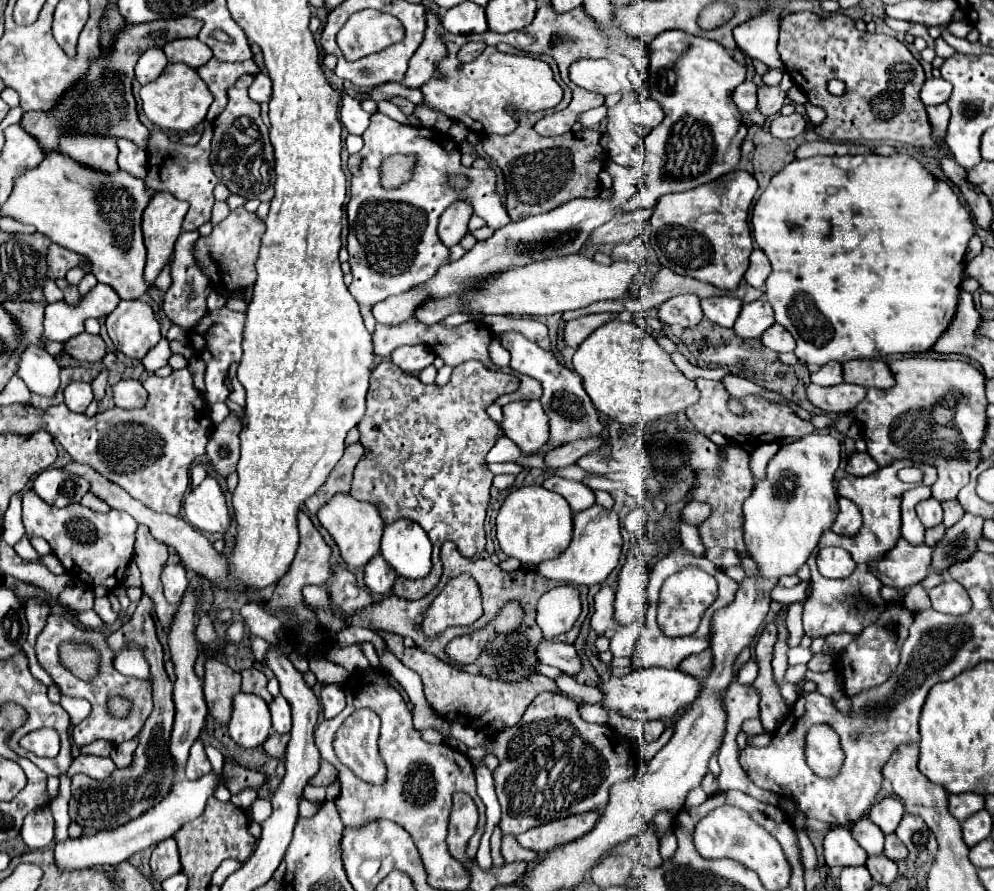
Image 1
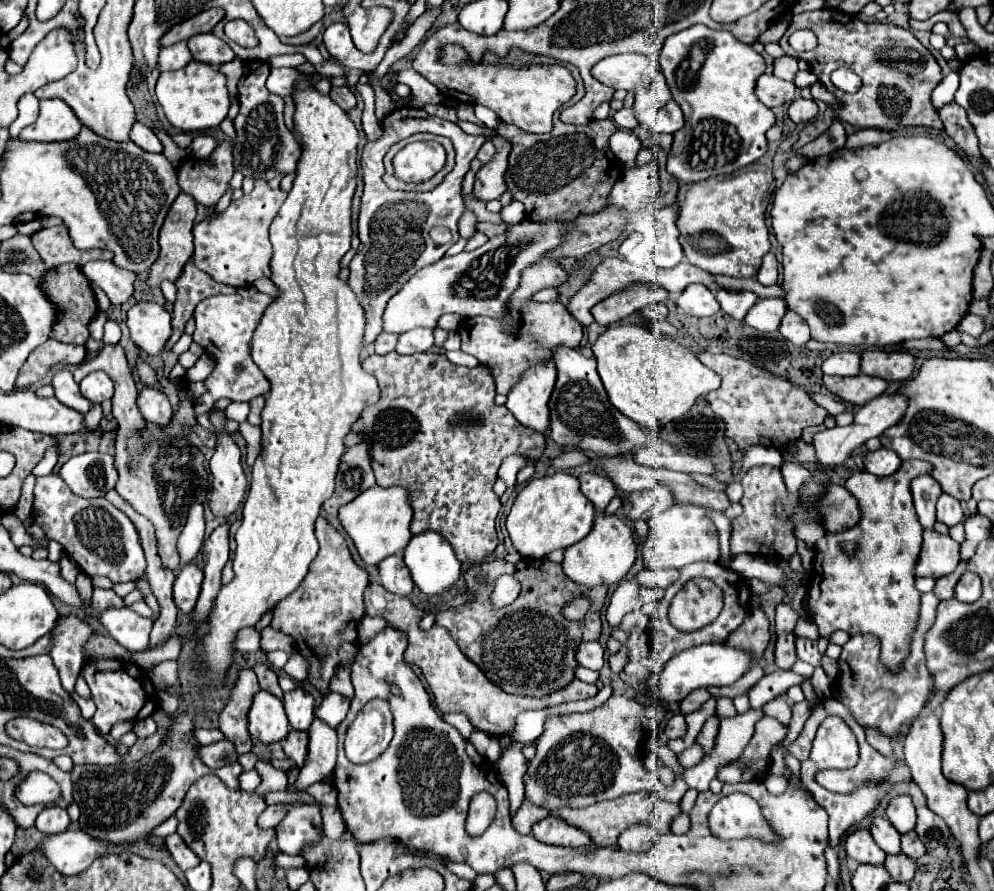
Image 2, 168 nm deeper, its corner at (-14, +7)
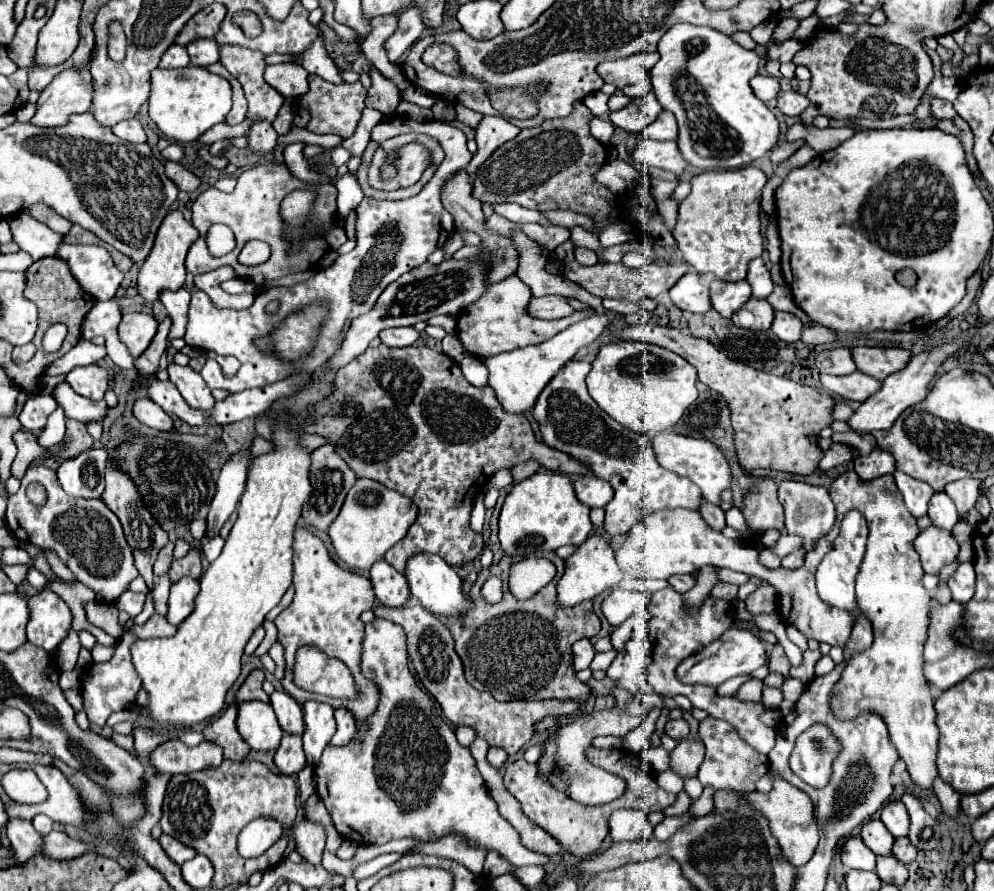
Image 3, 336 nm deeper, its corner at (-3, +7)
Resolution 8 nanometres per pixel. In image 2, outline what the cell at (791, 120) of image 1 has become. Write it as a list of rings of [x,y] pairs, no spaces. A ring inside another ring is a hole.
[[[796,98],[790,108],[788,108],[788,116],[792,118],[792,122],[796,124],[806,124],[810,122],[814,116],[818,114],[818,104],[814,100],[806,100],[806,98]]]

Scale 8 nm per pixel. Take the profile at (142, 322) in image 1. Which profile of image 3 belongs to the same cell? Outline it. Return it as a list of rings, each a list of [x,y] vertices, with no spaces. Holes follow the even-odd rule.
[[[143,312],[123,314],[119,324],[119,338],[127,344],[133,358],[139,358],[145,352],[155,332],[157,332],[157,320]]]

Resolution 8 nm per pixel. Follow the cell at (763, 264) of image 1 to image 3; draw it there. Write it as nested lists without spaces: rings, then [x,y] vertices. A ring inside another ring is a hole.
[[[755,258],[749,262],[749,272],[747,272],[747,282],[753,288],[755,298],[767,298],[773,290],[773,280],[771,274],[763,262],[763,258]]]

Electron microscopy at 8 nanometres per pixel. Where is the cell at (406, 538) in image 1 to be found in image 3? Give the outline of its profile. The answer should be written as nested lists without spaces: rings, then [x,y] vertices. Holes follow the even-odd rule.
[[[413,554],[407,560],[405,576],[407,576],[407,582],[409,582],[411,594],[419,600],[419,604],[425,610],[429,610],[429,612],[433,612],[433,614],[437,614],[441,618],[445,618],[445,616],[459,616],[459,614],[463,614],[471,606],[469,598],[463,596],[463,592],[461,592],[461,578],[437,554]]]

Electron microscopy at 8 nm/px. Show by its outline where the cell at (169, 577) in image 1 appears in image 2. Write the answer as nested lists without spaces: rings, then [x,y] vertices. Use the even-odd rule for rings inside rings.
[[[194,564],[186,566],[180,576],[176,578],[174,582],[174,602],[178,606],[180,612],[184,614],[190,614],[196,606],[196,600],[200,596],[200,590],[202,590],[202,570],[196,568]]]

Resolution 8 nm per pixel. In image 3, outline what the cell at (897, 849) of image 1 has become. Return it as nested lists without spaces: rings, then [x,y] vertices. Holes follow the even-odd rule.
[[[897,838],[893,844],[893,856],[903,864],[911,864],[917,856],[917,848],[911,846],[909,838]]]

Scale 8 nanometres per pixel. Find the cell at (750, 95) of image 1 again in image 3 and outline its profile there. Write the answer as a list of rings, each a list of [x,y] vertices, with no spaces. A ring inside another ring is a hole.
[[[757,74],[753,80],[751,80],[751,88],[753,88],[753,94],[761,100],[761,102],[769,102],[773,98],[777,98],[779,90],[781,90],[781,84],[777,78],[773,76],[761,76]]]

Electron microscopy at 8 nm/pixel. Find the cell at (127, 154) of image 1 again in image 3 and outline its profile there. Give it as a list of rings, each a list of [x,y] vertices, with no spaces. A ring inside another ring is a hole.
[[[137,118],[123,120],[123,122],[115,124],[111,130],[113,130],[115,136],[119,136],[119,138],[125,140],[125,142],[133,142],[133,144],[143,144],[143,142],[147,142],[145,130],[143,130],[143,126],[141,126],[141,122],[139,122]]]

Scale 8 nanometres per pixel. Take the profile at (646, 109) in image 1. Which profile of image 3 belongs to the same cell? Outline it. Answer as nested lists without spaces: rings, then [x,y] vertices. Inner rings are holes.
[[[663,110],[659,114],[659,118],[651,126],[647,126],[645,132],[653,140],[675,140],[677,138],[677,120],[671,112]]]

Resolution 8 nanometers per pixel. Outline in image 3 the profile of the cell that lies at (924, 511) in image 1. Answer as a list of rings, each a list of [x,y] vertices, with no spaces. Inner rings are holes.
[[[935,492],[931,496],[931,502],[929,502],[929,518],[931,518],[933,526],[943,528],[943,530],[951,530],[959,522],[955,504],[953,504],[953,500],[945,492]]]

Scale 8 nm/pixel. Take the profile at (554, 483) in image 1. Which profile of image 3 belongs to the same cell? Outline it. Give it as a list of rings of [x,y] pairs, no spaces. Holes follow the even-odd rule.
[[[579,476],[575,478],[573,488],[577,498],[589,508],[603,508],[613,498],[613,490],[609,482],[597,476]]]

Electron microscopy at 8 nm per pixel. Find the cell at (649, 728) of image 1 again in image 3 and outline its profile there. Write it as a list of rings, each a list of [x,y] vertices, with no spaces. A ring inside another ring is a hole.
[[[677,718],[677,720],[667,720],[665,724],[665,734],[671,736],[673,740],[683,740],[687,734],[689,734],[689,726],[683,718]]]

